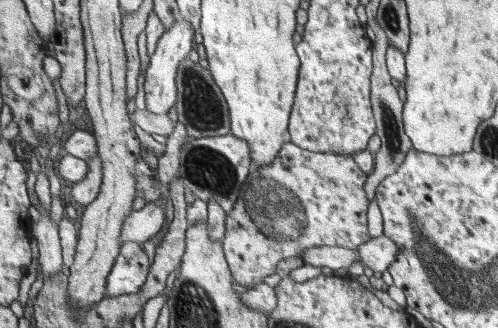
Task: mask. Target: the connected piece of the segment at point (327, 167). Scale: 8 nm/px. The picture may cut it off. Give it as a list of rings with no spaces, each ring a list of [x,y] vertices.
[[[286,143],[274,164],[253,169],[244,184],[242,195],[230,214],[227,214],[226,236],[223,241],[237,284],[254,288],[264,278],[276,274],[282,260],[302,257],[303,249],[319,246],[340,246],[358,251],[373,237],[368,230],[370,199],[365,186],[369,174],[364,172],[352,155],[316,153]]]

